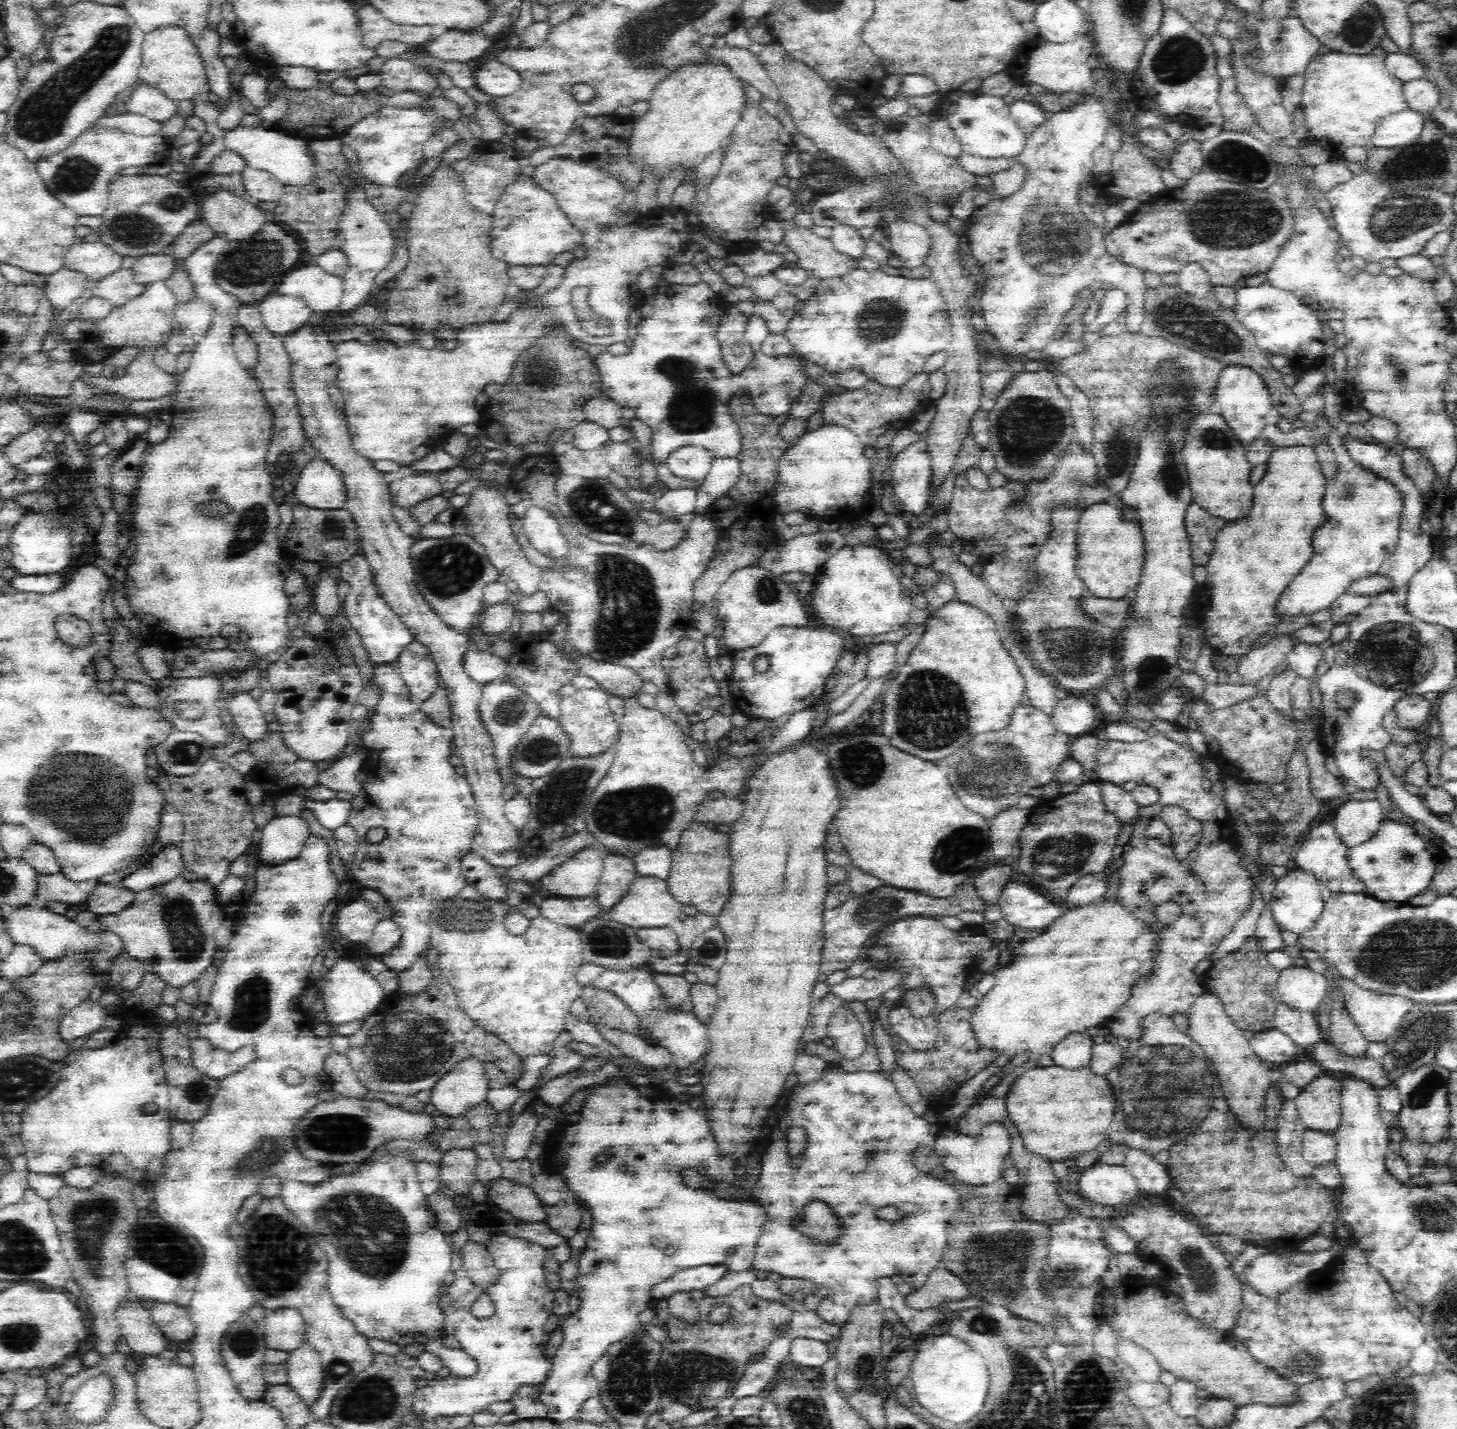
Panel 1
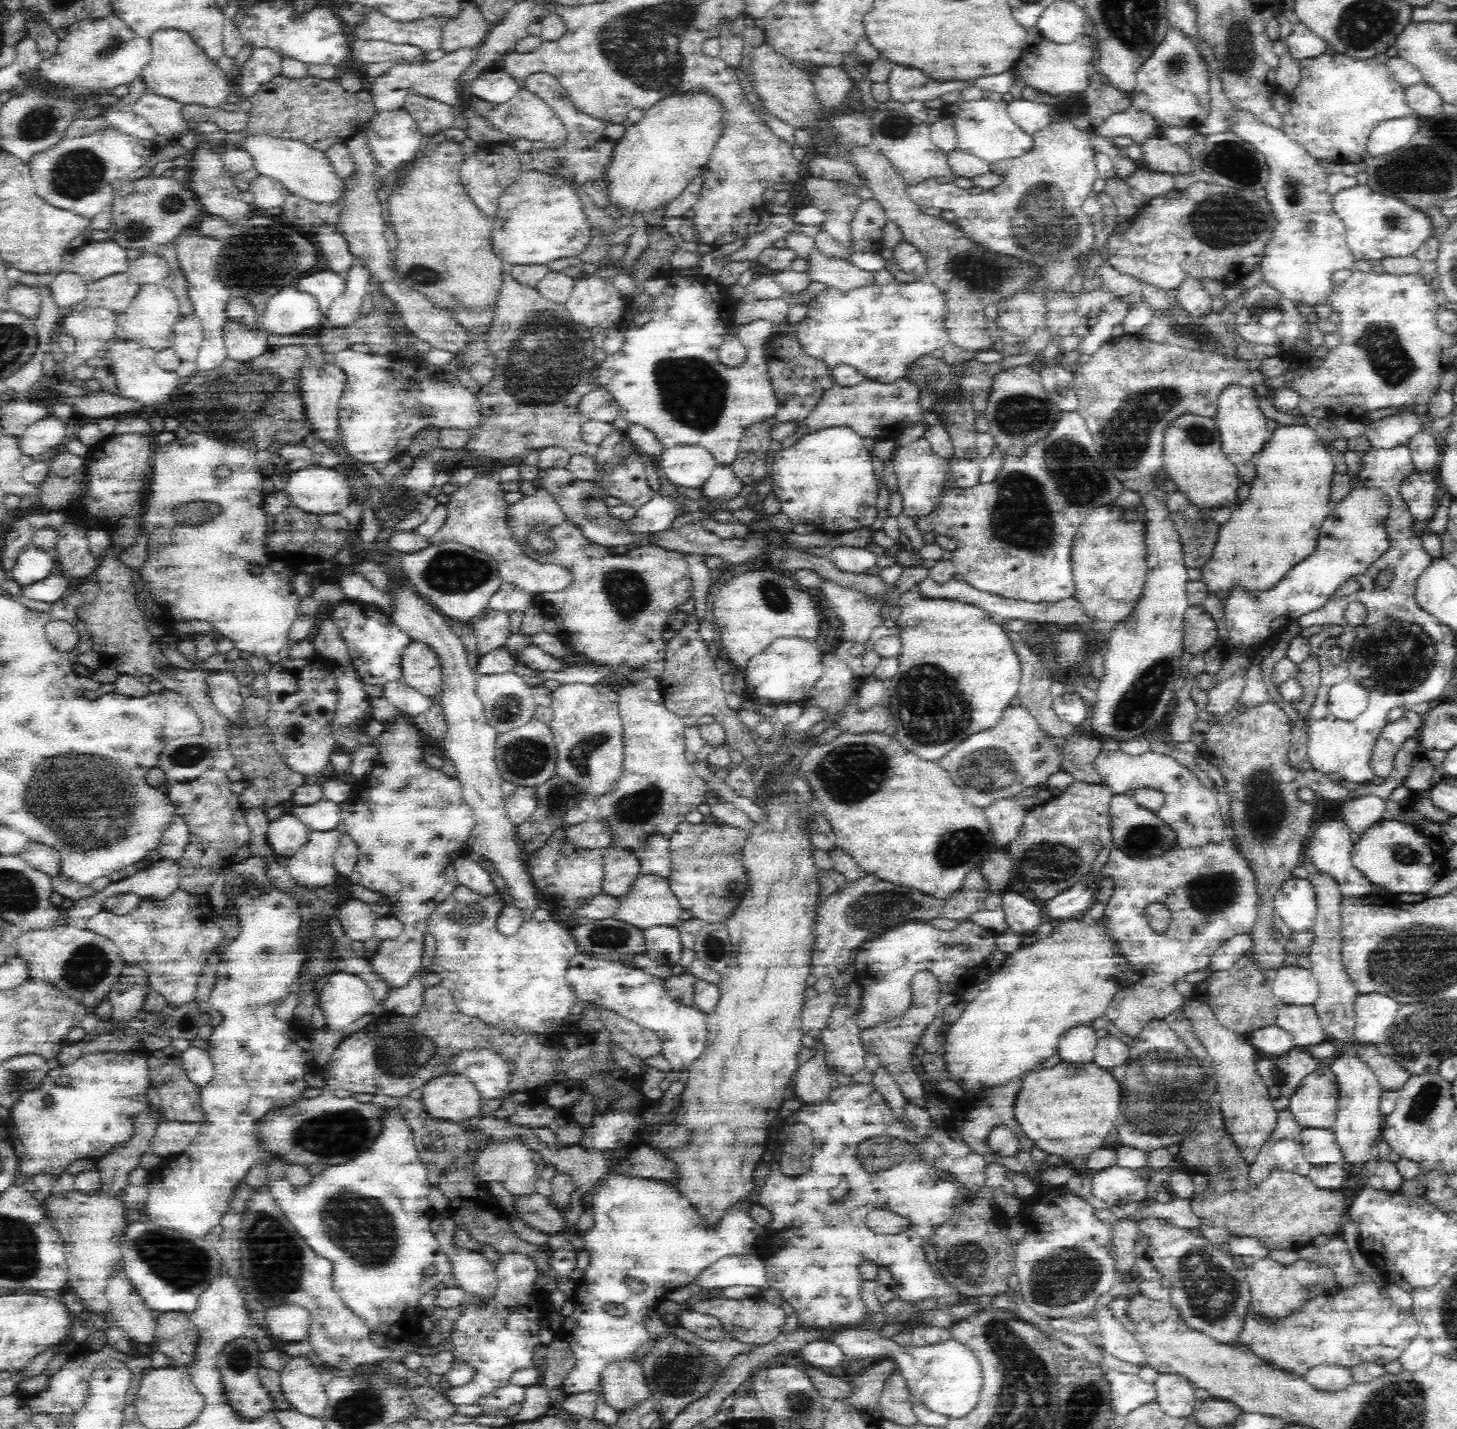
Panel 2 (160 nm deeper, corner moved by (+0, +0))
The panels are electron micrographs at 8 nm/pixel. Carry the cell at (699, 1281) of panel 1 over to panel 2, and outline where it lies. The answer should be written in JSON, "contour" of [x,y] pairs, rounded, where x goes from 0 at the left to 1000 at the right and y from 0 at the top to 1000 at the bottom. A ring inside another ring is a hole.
{"contour":[[[522,878],[497,880],[482,888],[476,895],[480,901],[519,900],[524,901],[526,890]]]}

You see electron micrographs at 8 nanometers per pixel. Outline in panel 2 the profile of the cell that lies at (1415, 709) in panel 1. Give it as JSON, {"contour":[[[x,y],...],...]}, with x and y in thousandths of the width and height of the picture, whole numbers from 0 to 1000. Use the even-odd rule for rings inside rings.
{"contour":[[[964,495],[964,500],[958,505],[952,506],[952,508],[949,510],[948,516],[946,516],[943,521],[942,530],[940,530],[940,536],[944,543],[951,544],[955,539],[957,528],[961,525],[963,519],[974,515],[974,512],[977,509],[977,500]]]}

